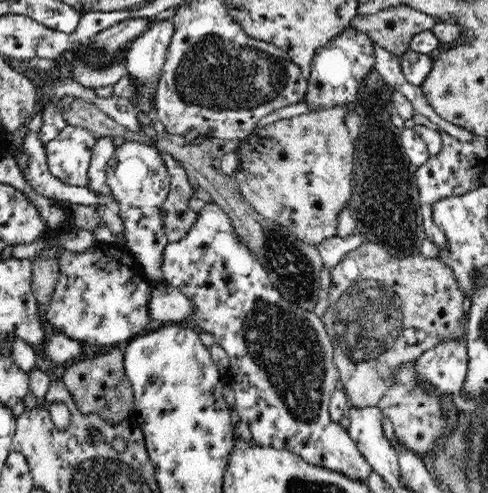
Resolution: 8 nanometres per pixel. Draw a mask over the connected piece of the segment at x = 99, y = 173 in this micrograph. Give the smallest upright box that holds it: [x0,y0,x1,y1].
[88,136,117,193]

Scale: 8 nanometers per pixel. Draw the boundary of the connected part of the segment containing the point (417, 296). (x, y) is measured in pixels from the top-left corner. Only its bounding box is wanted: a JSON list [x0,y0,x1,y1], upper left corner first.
[321,241,468,407]

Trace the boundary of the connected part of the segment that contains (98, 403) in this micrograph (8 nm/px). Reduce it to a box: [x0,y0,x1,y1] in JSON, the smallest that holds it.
[62,348,133,425]

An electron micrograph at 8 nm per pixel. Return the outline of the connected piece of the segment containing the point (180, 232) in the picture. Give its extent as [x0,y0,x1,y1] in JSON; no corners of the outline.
[157,152,197,242]

